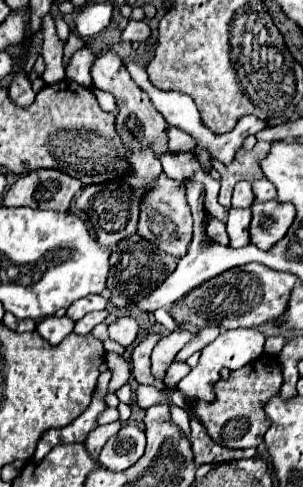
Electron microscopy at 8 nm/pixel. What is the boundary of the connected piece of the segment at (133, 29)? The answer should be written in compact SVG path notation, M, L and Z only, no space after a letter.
M129 21L129 25L125 27L125 31L123 31L121 37L123 37L125 41L145 43L145 41L149 39L149 35L151 35L151 31L149 31L149 27L147 27L145 21Z

